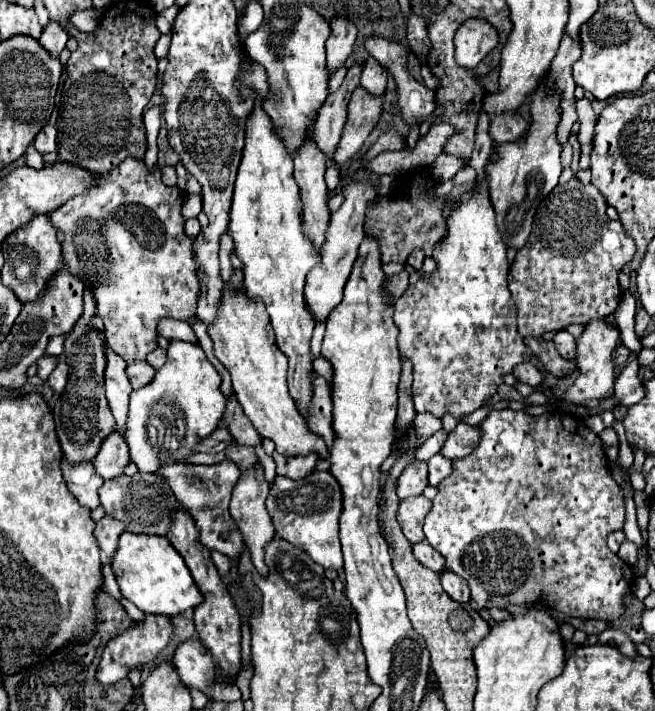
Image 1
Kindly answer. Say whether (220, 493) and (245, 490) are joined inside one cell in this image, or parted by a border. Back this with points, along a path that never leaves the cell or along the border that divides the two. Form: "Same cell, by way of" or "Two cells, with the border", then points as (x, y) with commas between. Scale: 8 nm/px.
Two cells, with the border (241, 472), (240, 480), (236, 488), (233, 488), (229, 510), (236, 527), (238, 527), (242, 534), (244, 549)

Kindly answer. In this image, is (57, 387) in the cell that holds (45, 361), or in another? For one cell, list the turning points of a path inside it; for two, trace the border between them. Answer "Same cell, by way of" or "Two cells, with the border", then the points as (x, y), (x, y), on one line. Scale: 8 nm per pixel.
Two cells, with the border (45, 380), (51, 375), (51, 372), (56, 368), (57, 363), (61, 363), (61, 360), (63, 358)

